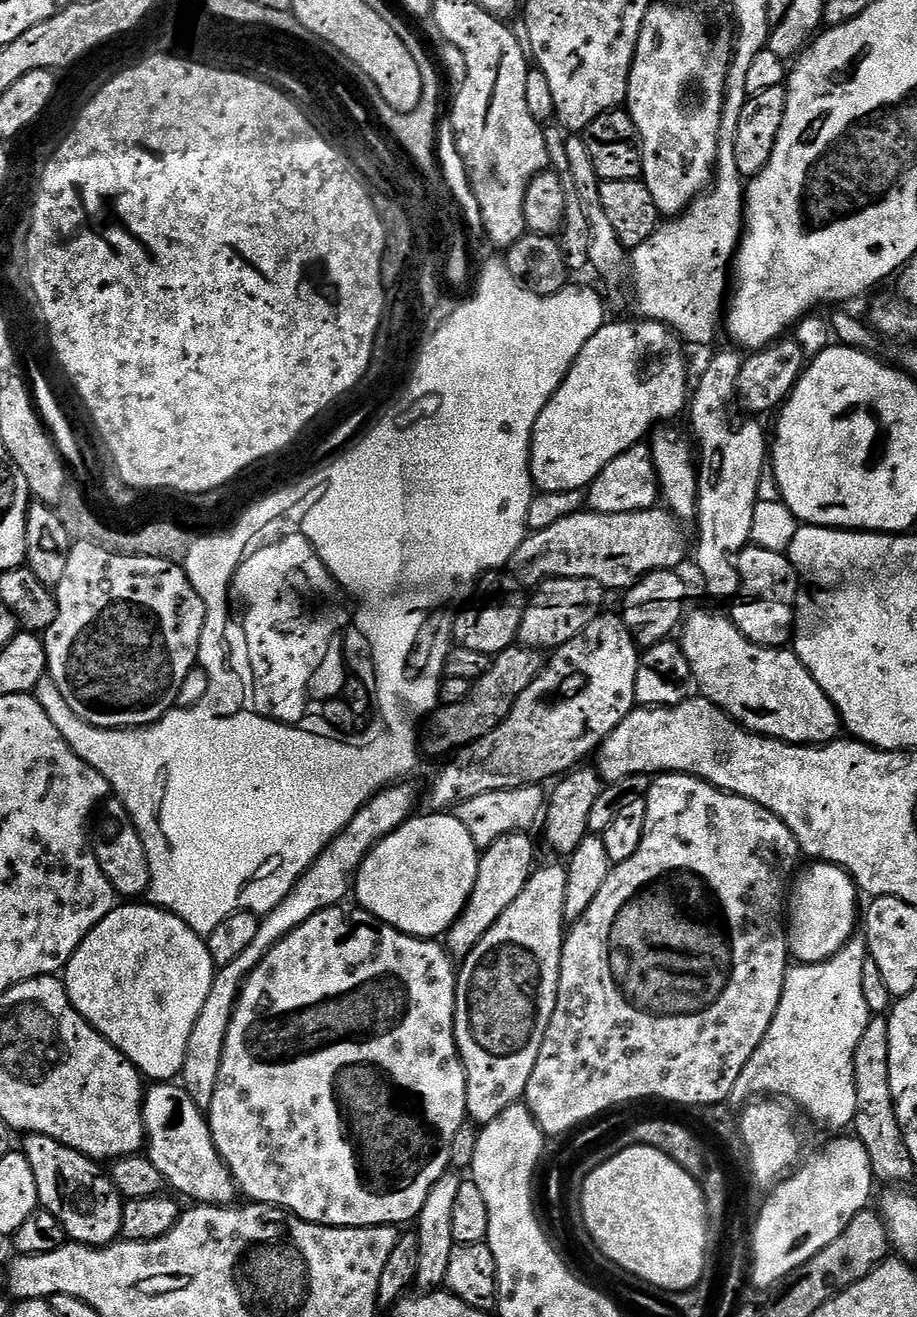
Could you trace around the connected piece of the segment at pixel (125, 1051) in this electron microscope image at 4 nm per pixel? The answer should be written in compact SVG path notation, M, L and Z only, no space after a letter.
M124 902L113 908L110 914L106 914L106 918L102 918L102 922L98 922L98 926L94 926L94 930L90 930L90 934L86 934L86 938L78 946L78 950L72 955L67 968L64 969L62 979L72 1005L104 1039L109 1040L122 1053L126 1060L137 1065L149 1081L172 1082L184 1071L186 1045L190 1042L190 1034L194 1031L194 1022L198 1022L198 1014L201 1012L203 1004L206 1003L206 998L210 995L210 986L214 982L217 971L216 965L210 958L210 950L205 937L190 930L190 926L186 926L186 922L182 922L182 918L178 918L176 913L167 912L165 908L158 908L151 902Z

